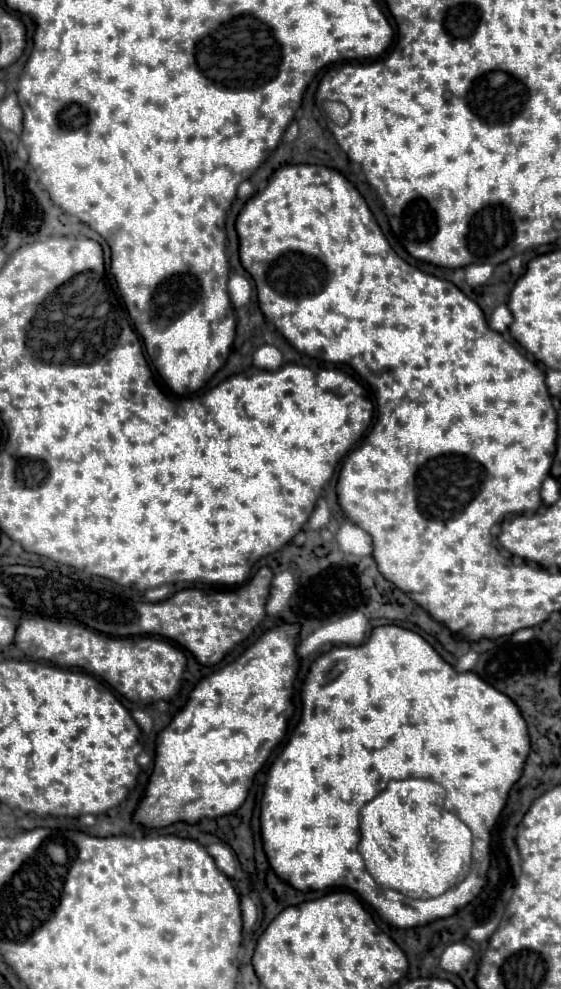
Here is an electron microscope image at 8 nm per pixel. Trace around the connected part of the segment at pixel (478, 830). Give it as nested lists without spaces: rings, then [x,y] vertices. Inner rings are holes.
[[[377,626],[373,628],[369,640],[361,646],[333,646],[329,652],[321,654],[309,668],[305,682],[301,686],[301,722],[299,726],[291,732],[281,756],[275,760],[275,764],[269,770],[269,778],[265,782],[265,790],[263,790],[263,800],[261,800],[261,836],[263,836],[263,850],[265,856],[271,864],[271,868],[275,870],[275,874],[285,880],[287,884],[291,884],[297,890],[303,888],[331,888],[331,886],[339,886],[339,888],[347,888],[353,890],[353,882],[355,882],[355,894],[361,896],[369,906],[373,906],[385,922],[397,926],[397,928],[413,928],[413,926],[423,926],[427,922],[433,922],[437,918],[447,918],[451,914],[455,914],[459,908],[463,908],[465,904],[469,904],[485,886],[487,882],[487,870],[489,870],[489,842],[491,842],[491,828],[497,822],[497,816],[501,814],[501,808],[505,806],[505,796],[509,794],[509,788],[517,782],[517,776],[521,776],[521,768],[525,764],[525,756],[529,754],[529,736],[527,736],[527,728],[525,728],[525,720],[523,716],[517,712],[517,706],[513,704],[513,700],[509,700],[505,694],[497,692],[491,684],[485,684],[485,680],[481,680],[477,674],[473,672],[453,672],[453,668],[443,662],[443,658],[417,634],[411,630],[405,630],[401,626]],[[405,778],[431,778],[433,782],[441,784],[447,792],[447,808],[451,812],[455,812],[473,832],[473,870],[461,884],[453,886],[451,890],[447,890],[445,894],[437,896],[437,898],[429,898],[429,900],[409,900],[405,896],[401,896],[399,892],[393,892],[393,896],[381,896],[383,888],[379,888],[371,878],[369,872],[363,866],[363,858],[357,852],[359,846],[359,810],[373,800],[373,796],[377,796],[377,792],[385,790],[385,784],[389,780],[405,780]]]

